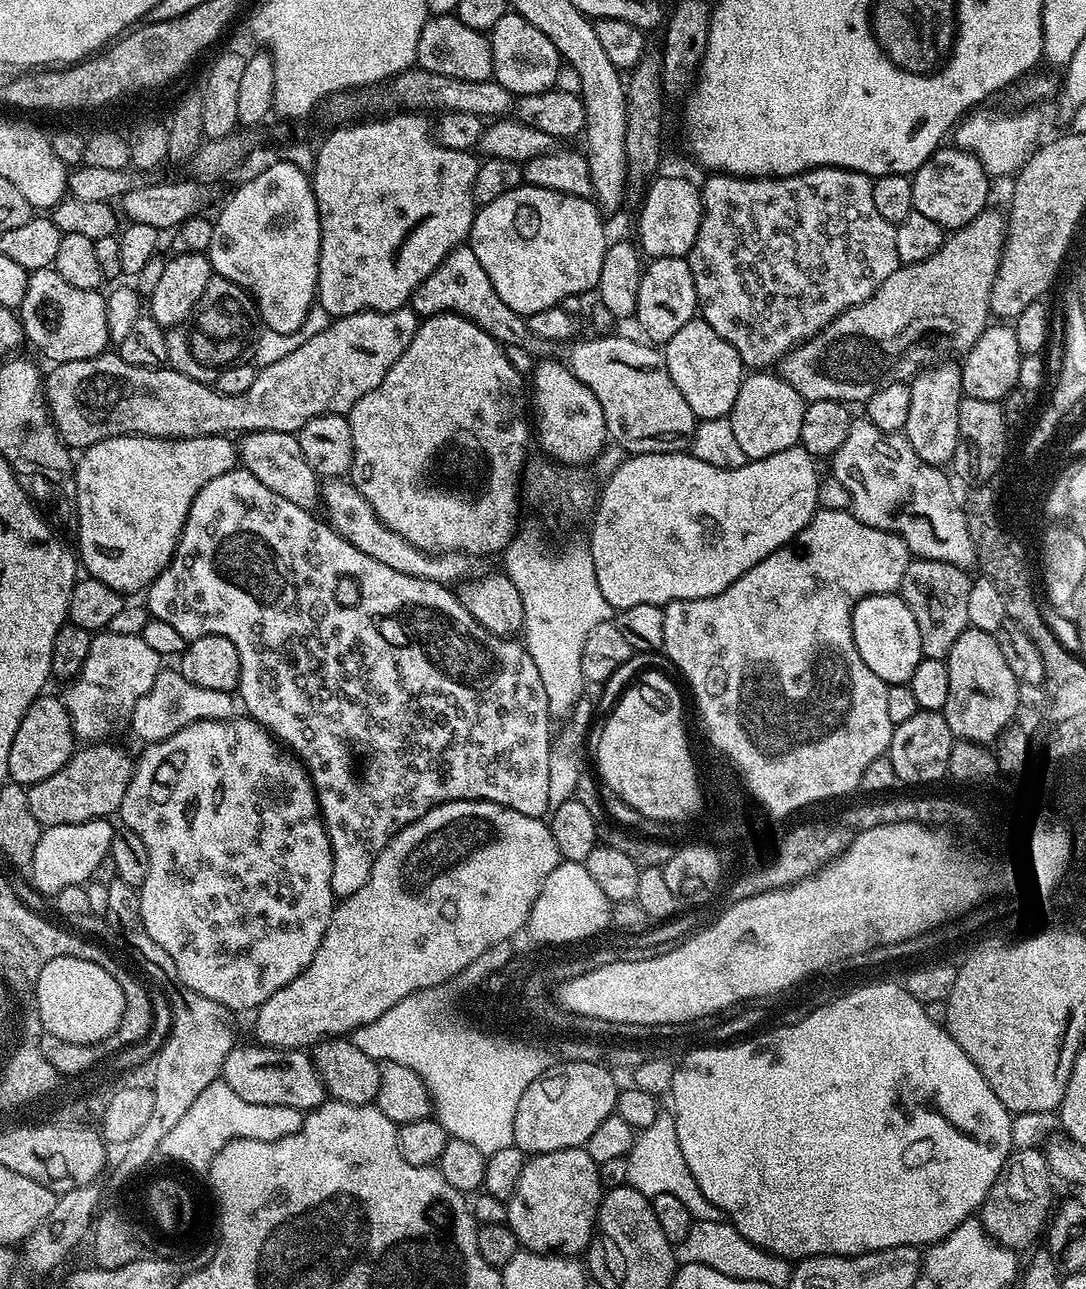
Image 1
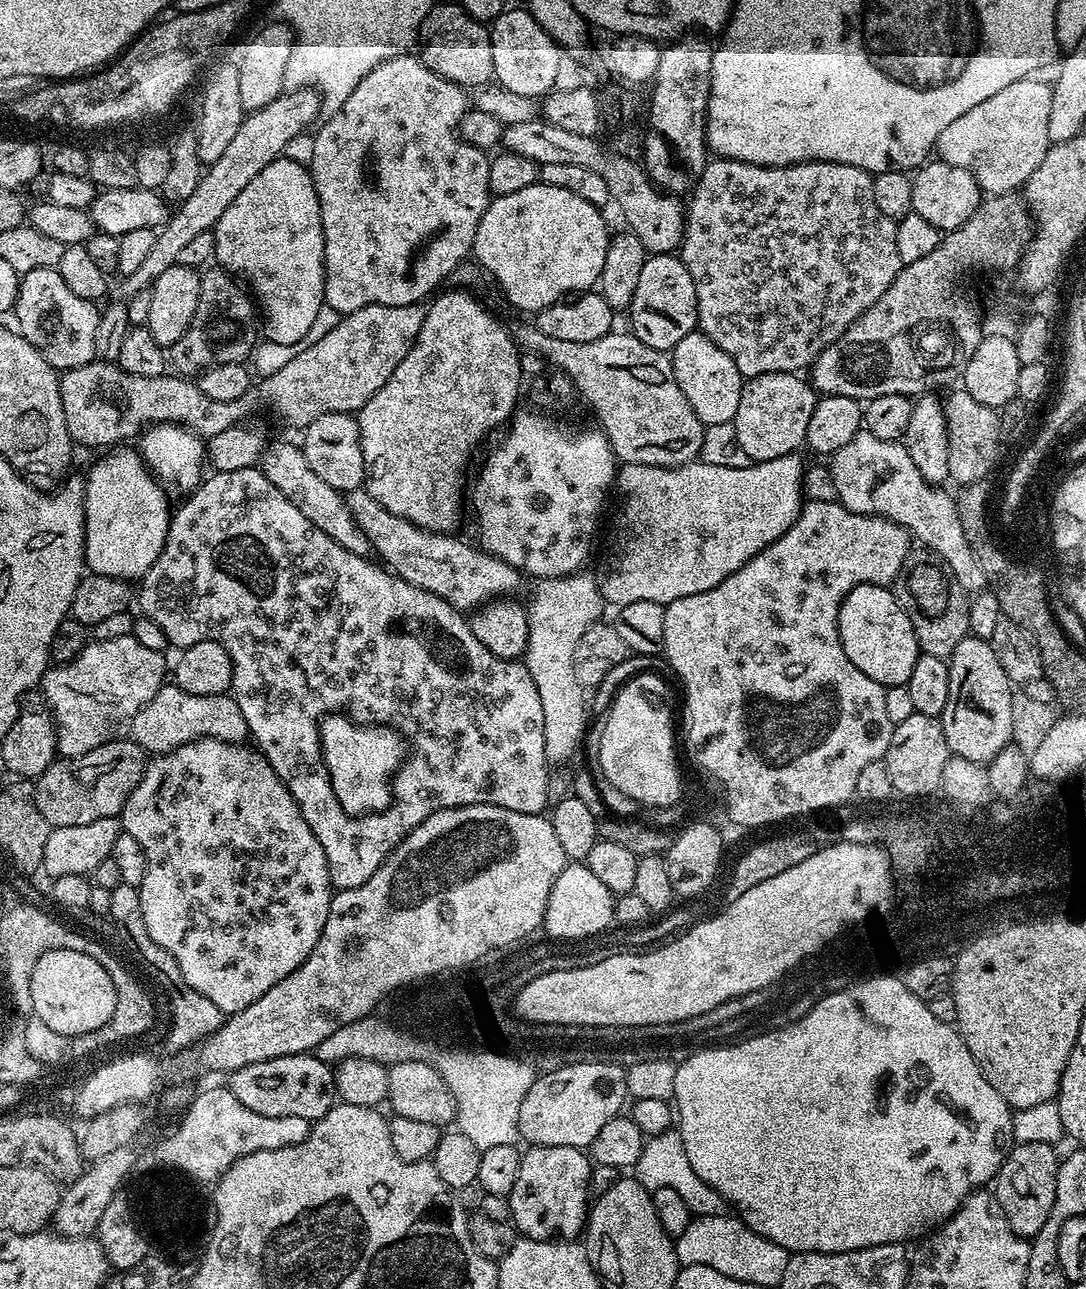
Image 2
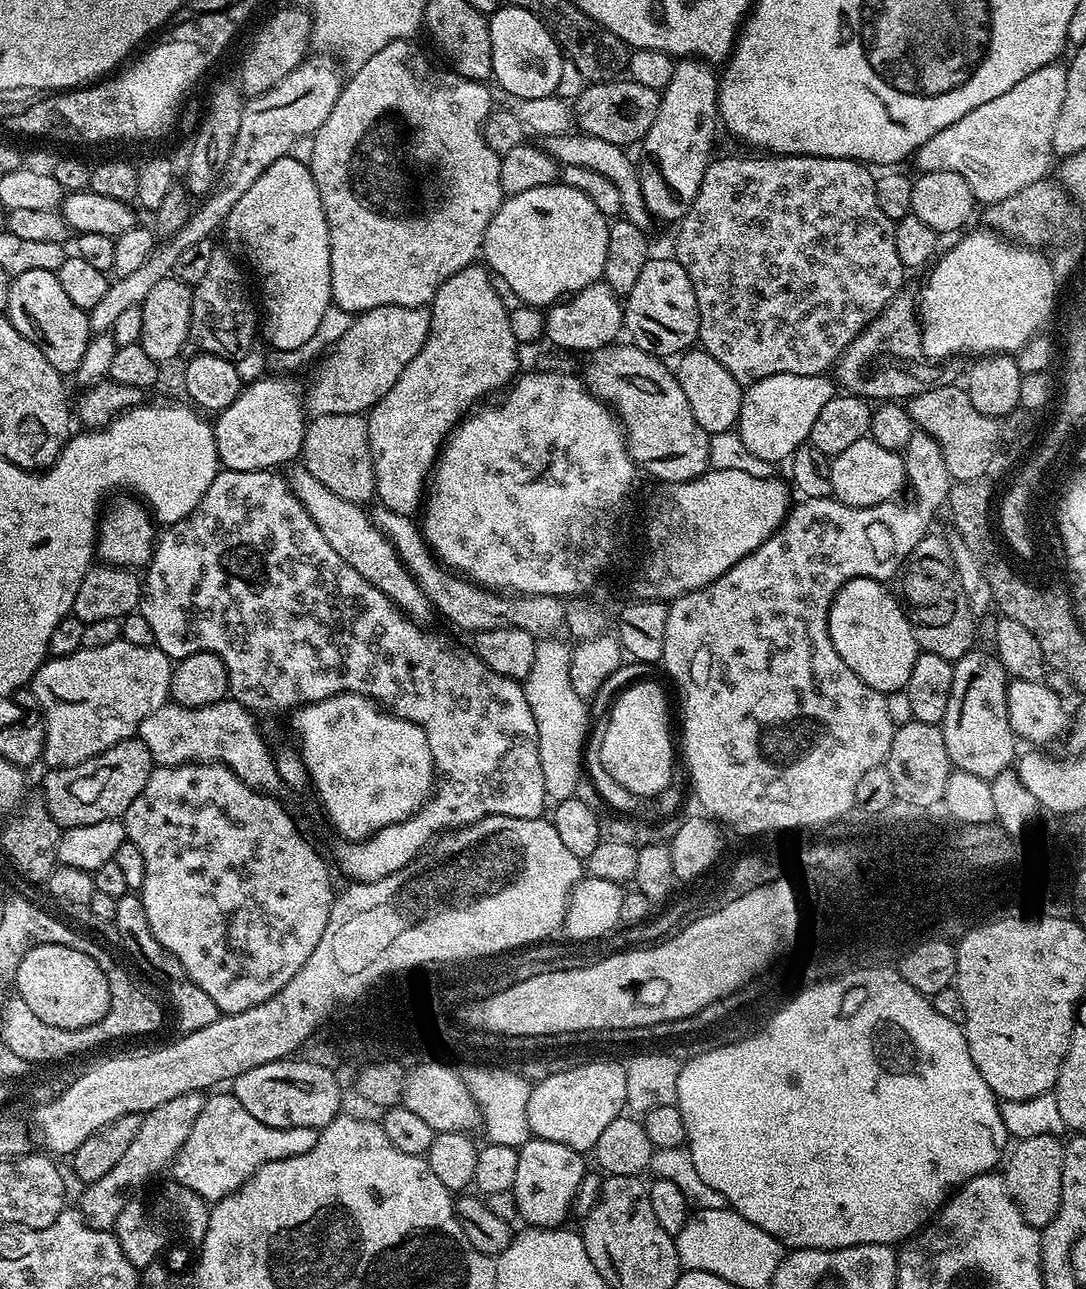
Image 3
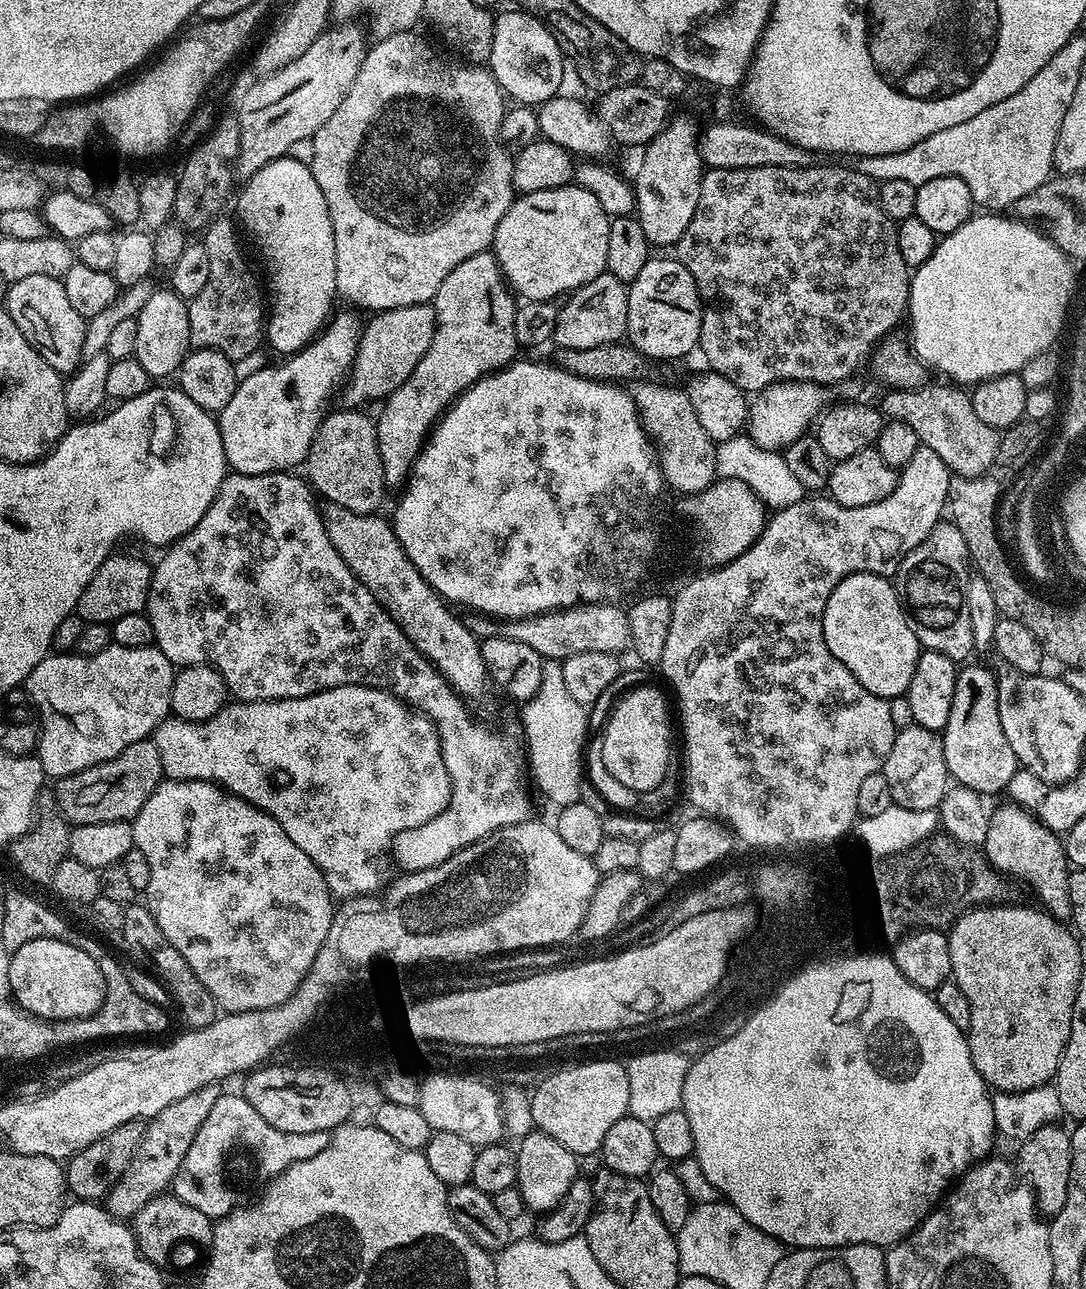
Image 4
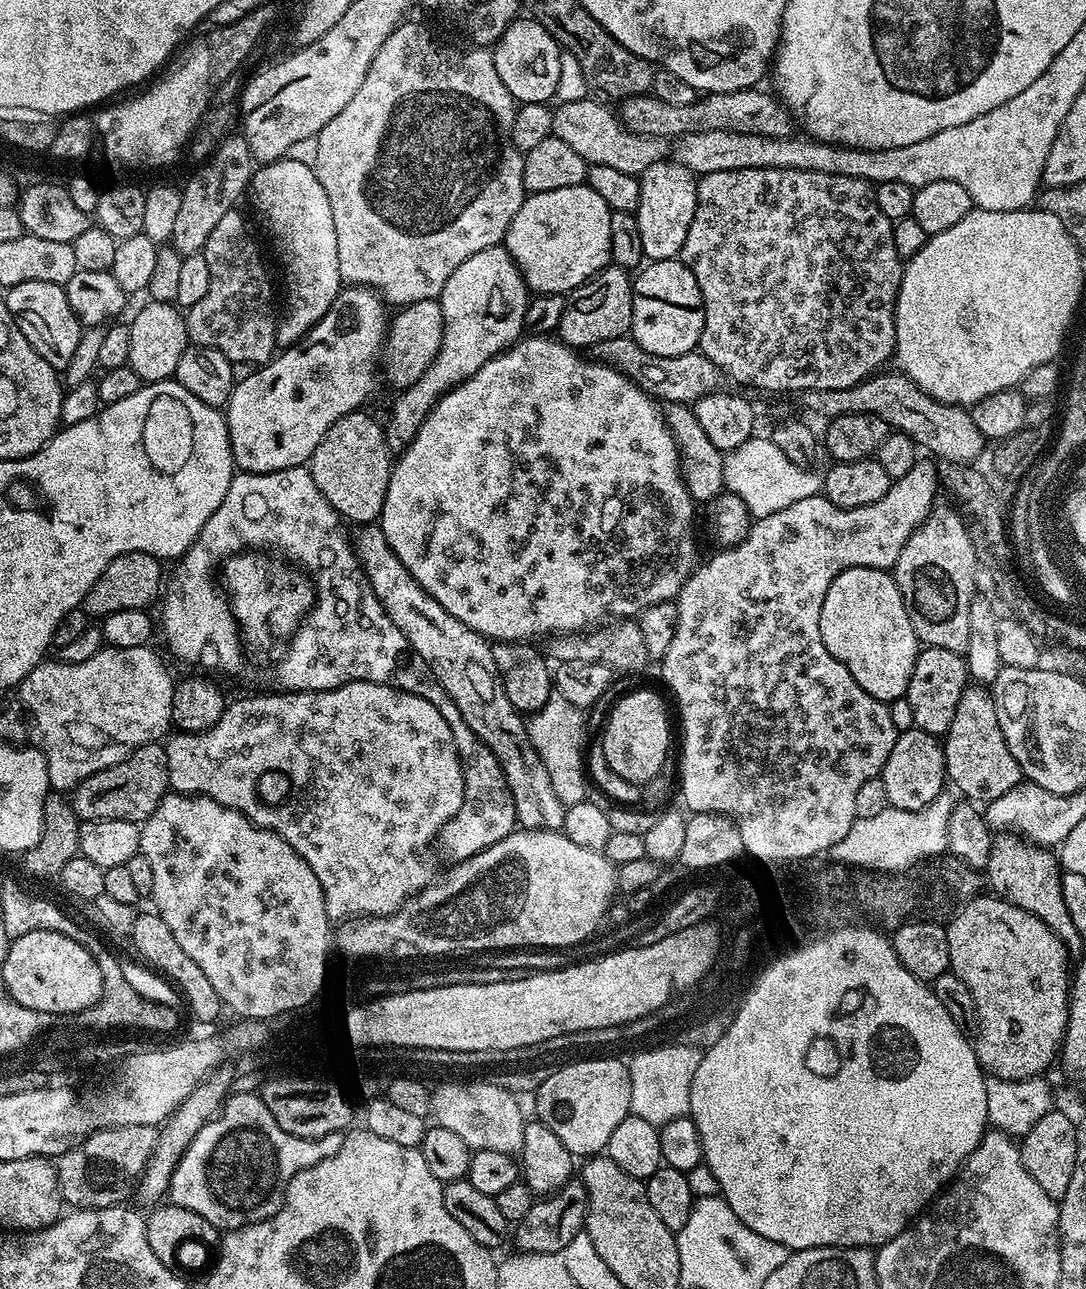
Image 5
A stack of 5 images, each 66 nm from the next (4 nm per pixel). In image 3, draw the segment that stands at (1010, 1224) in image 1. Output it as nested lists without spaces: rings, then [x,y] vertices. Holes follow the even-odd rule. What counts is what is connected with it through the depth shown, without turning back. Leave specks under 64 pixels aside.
[[[1050,1133],[1037,1137],[1026,1138],[1011,1149],[1006,1163],[1002,1168],[1002,1175],[1008,1192],[1016,1201],[1020,1212],[1038,1230],[1042,1230],[1058,1214],[1060,1199],[1062,1198],[1062,1166],[1064,1165],[1065,1141],[1059,1135]]]

